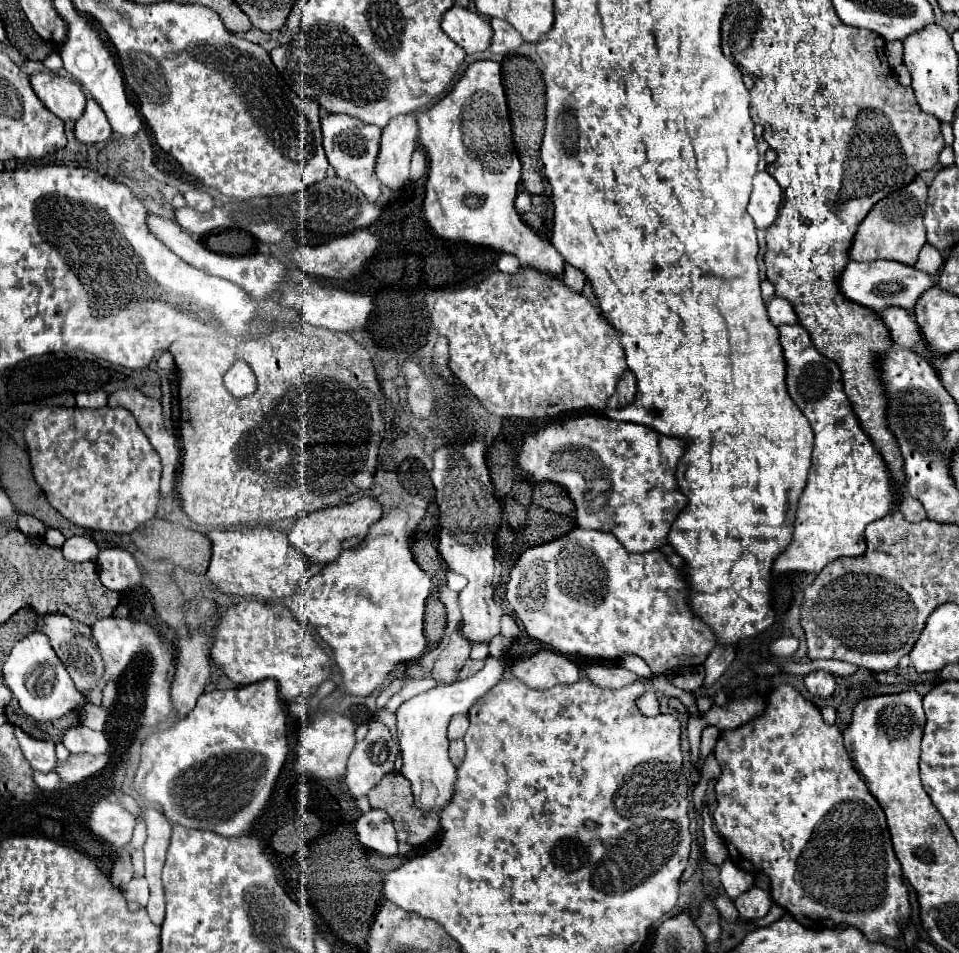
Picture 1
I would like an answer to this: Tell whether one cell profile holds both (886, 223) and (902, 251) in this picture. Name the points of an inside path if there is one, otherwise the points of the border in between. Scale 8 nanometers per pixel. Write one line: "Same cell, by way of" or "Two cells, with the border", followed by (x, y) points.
Same cell, by way of (898, 254)

